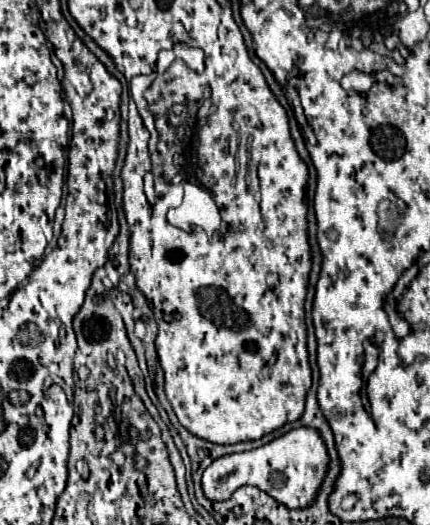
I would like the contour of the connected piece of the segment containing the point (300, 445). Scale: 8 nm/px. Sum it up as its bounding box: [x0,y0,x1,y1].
[201,427,329,509]

